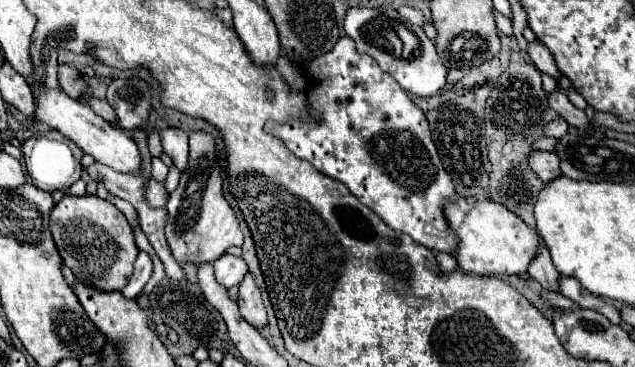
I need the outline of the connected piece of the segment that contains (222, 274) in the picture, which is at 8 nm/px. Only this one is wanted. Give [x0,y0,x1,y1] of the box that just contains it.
[214,254,248,288]

